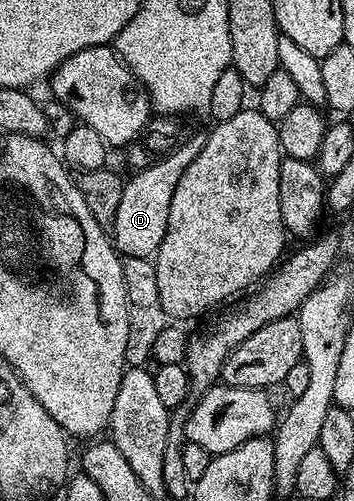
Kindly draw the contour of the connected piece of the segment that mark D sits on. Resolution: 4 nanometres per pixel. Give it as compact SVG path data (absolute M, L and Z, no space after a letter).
M207 129L198 130L195 133L193 131L186 138L183 147L169 151L166 155L161 157L163 158L162 160L154 164L153 162L149 163L142 169L135 171L134 173L136 174L131 179L128 178L125 181L122 187L119 211L116 214L116 220L114 221L114 228L112 231L115 247L121 255L125 257L140 256L141 258L150 258L157 253L160 243L163 242L164 232L167 231L168 213L172 204L172 195L185 169L188 168L188 165L192 164L192 161L196 160L201 149L206 145L208 134L209 131Z

